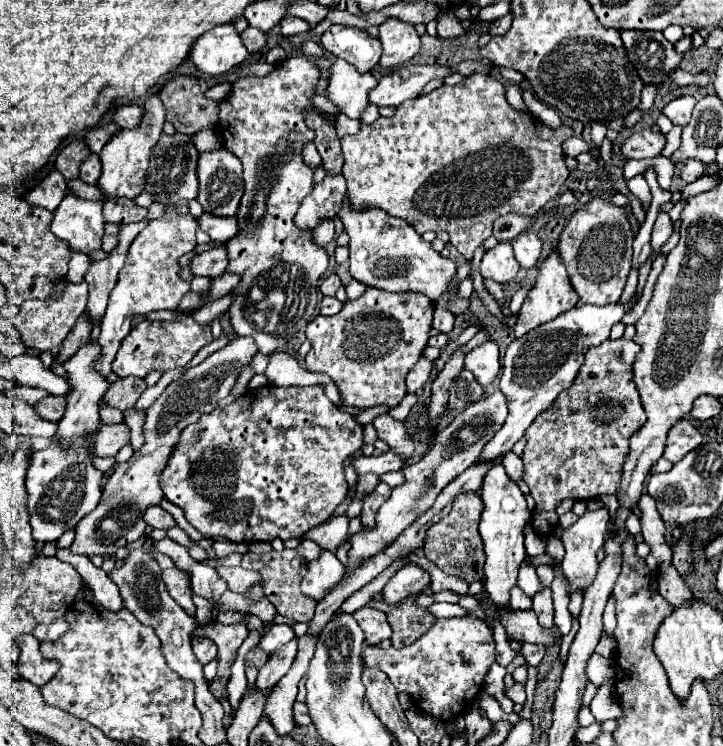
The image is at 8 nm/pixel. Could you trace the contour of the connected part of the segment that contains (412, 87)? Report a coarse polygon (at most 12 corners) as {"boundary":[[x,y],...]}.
{"boundary":[[404,65],[368,93],[382,107],[414,99],[452,73],[446,65]]}

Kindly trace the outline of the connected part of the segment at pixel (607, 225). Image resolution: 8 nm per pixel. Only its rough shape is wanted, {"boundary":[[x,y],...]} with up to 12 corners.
{"boundary":[[594,199],[560,235],[578,307],[620,299],[634,233]]}

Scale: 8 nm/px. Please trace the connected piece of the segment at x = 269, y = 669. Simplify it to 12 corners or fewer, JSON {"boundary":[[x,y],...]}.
{"boundary":[[298,638],[274,653],[260,669],[256,687],[270,693],[289,671]]}

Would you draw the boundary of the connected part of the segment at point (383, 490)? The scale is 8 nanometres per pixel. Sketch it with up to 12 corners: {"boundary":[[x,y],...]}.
{"boundary":[[376,485],[364,499],[362,525],[372,525],[378,507],[388,499],[390,485]]}

